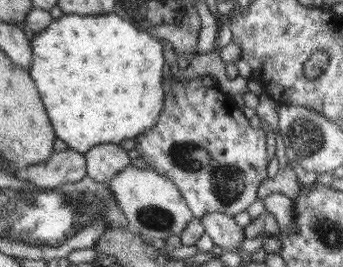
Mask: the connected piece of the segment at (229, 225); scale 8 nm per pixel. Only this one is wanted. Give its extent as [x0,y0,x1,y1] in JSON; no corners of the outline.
[199,211,245,251]

